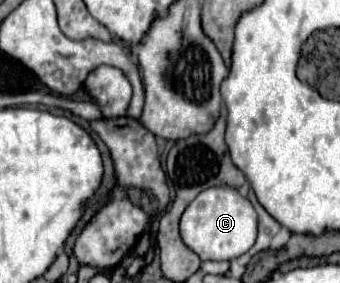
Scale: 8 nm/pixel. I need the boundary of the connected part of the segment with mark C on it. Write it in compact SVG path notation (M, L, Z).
M232 187L204 189L182 213L180 235L200 261L230 261L244 255L256 241L256 211L252 203Z

